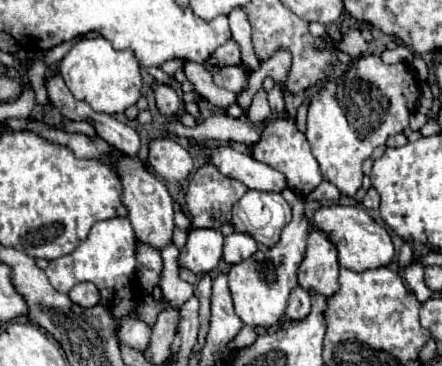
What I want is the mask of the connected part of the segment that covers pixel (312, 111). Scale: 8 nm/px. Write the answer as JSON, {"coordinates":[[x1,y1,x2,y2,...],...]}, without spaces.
{"coordinates":[[360,56,350,70,326,82,326,86,312,96,308,106,306,138,312,154,320,164,322,178,332,182,342,194,354,196,362,186,362,164,372,150,408,126,410,108,406,96,418,92,418,82,410,66,384,64,380,56]]}

